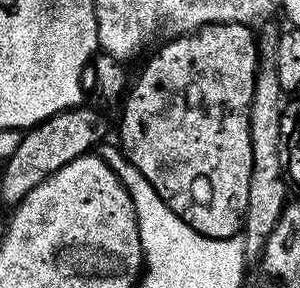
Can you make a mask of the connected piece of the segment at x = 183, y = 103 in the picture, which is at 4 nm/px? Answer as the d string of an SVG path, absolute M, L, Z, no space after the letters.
M218 22L217 24L203 24L200 28L195 28L192 32L185 32L177 35L169 44L164 44L148 61L144 64L144 69L140 72L140 77L135 77L134 83L127 89L126 99L123 101L124 113L120 116L120 140L118 139L118 147L120 151L124 153L126 159L128 159L134 167L138 168L139 173L143 175L151 186L154 186L154 190L158 192L158 197L178 216L182 218L182 222L186 222L195 232L202 234L206 238L214 238L215 240L228 240L231 236L237 235L243 229L244 215L247 210L247 198L250 191L250 174L251 174L251 138L250 138L250 108L251 99L254 96L255 78L258 65L258 53L257 53L257 35L252 32L253 29L247 24L239 24L238 22Z

